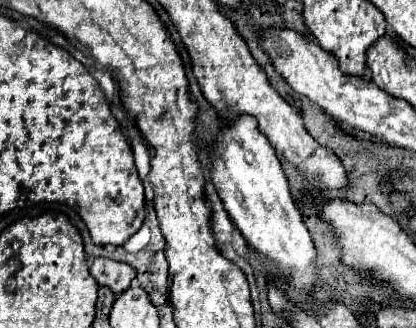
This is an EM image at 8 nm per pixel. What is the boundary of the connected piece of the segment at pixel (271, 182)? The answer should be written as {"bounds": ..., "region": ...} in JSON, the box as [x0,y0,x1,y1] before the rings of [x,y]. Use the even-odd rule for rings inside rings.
{"bounds":[213,115,317,297],"region":[[[241,115],[231,127],[223,125],[217,137],[215,161],[213,161],[213,183],[229,213],[235,227],[241,231],[245,241],[271,259],[275,267],[285,275],[285,283],[297,289],[301,297],[313,295],[317,289],[317,249],[303,223],[301,211],[297,209],[285,173],[281,171],[279,159],[263,133],[257,129],[257,121],[249,115]]]}

